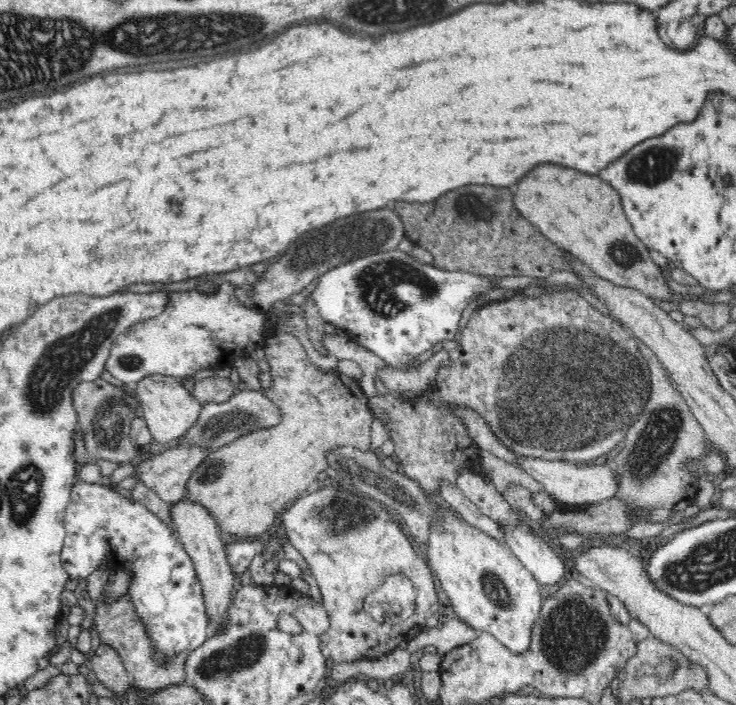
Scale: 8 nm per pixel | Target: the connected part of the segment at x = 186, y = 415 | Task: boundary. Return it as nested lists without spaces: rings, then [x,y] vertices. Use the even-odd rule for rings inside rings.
[[[153,374],[146,376],[133,387],[142,402],[143,418],[156,446],[166,442],[174,443],[182,438],[200,417],[203,405],[191,394],[189,386],[181,384],[176,377]]]

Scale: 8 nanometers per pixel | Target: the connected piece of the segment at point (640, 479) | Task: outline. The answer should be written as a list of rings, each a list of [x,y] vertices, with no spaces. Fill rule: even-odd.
[[[634,338],[634,342],[650,364],[652,392],[644,412],[628,430],[623,441],[615,447],[606,464],[618,479],[614,498],[630,507],[630,515],[635,518],[635,522],[663,523],[670,520],[672,514],[686,510],[694,502],[698,479],[695,474],[688,472],[686,464],[705,455],[710,443],[704,438],[701,425],[695,420],[681,393],[672,386],[670,376],[659,358],[638,338]]]

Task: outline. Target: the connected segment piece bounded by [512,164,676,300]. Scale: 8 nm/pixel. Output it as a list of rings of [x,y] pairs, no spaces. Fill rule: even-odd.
[[[540,164],[530,170],[516,188],[512,186],[515,210],[529,220],[551,243],[588,265],[599,277],[605,278],[615,285],[633,288],[650,298],[675,300],[672,289],[668,287],[662,269],[652,261],[648,248],[636,236],[631,222],[625,215],[620,195],[605,180],[596,176],[588,176],[582,172],[574,172],[570,168],[562,168],[556,164]]]

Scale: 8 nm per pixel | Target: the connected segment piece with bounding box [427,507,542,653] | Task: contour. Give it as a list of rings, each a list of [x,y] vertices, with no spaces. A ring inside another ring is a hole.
[[[437,508],[433,513],[427,564],[449,598],[450,614],[479,632],[494,635],[513,653],[527,651],[532,625],[542,608],[539,582],[508,545],[466,523],[452,508]]]

